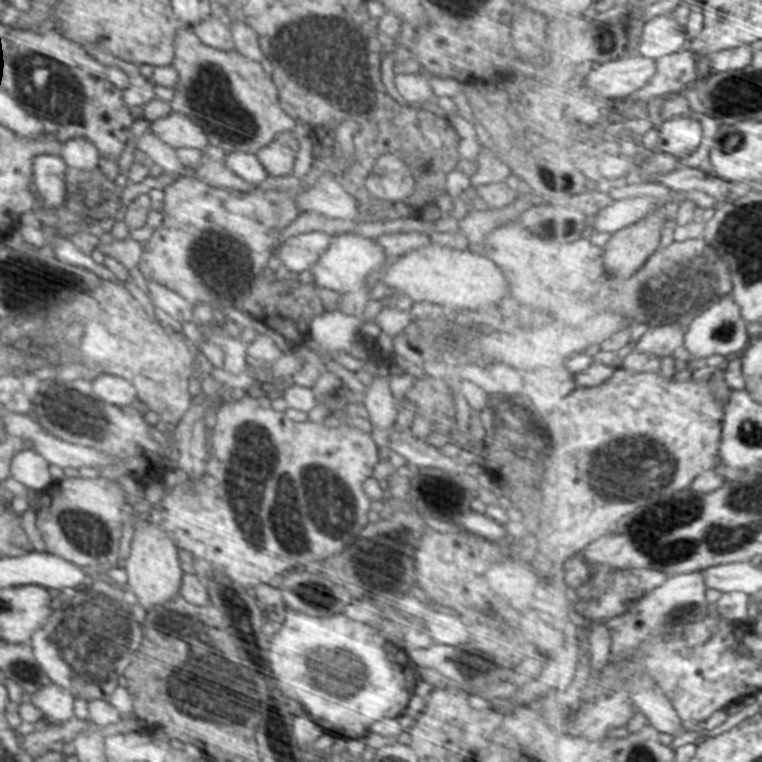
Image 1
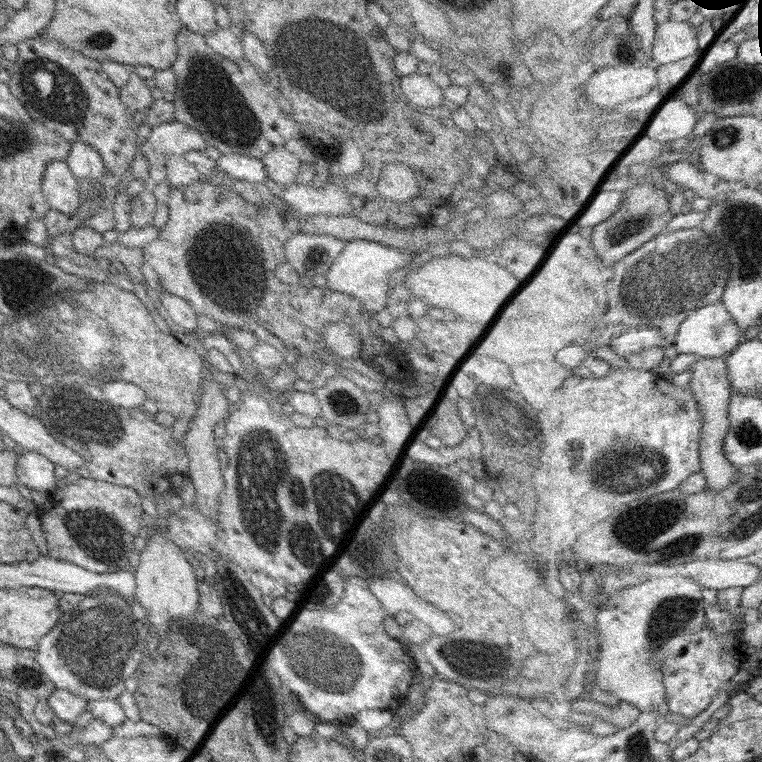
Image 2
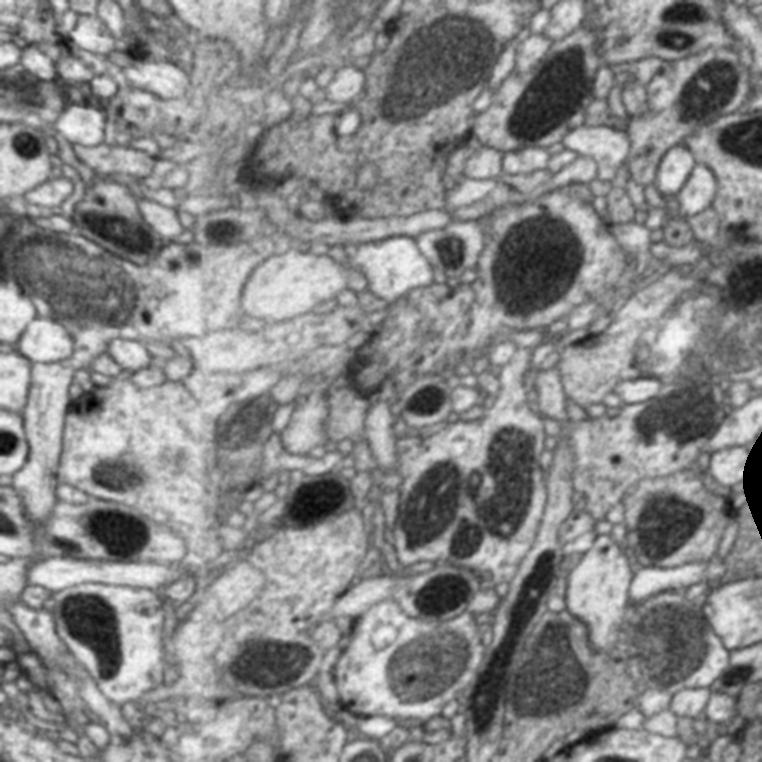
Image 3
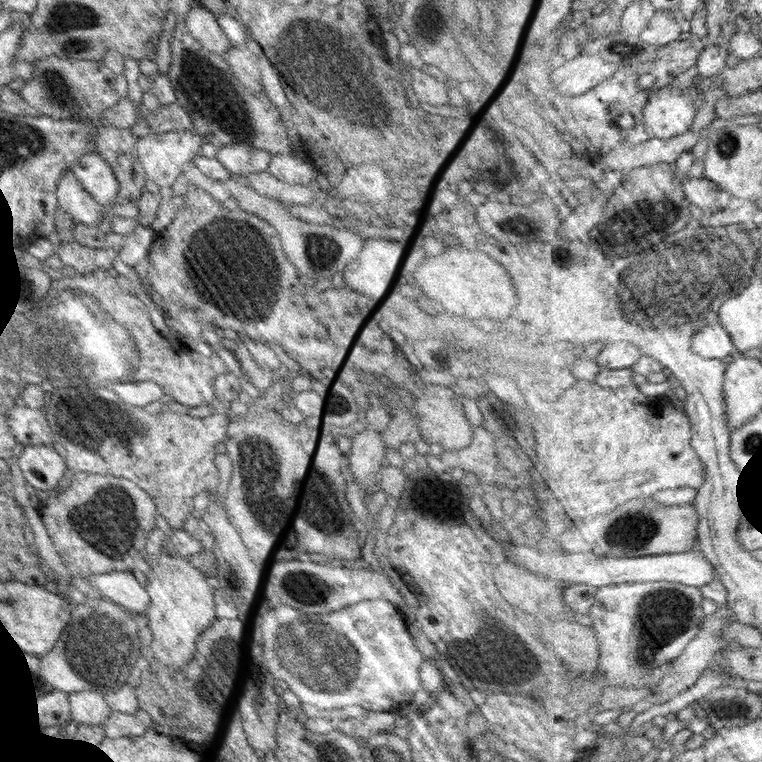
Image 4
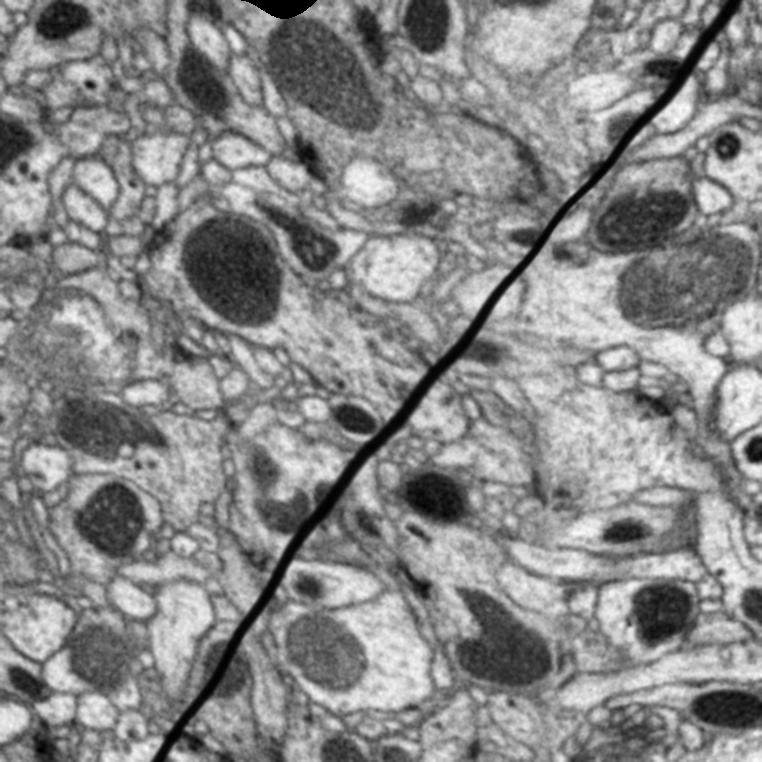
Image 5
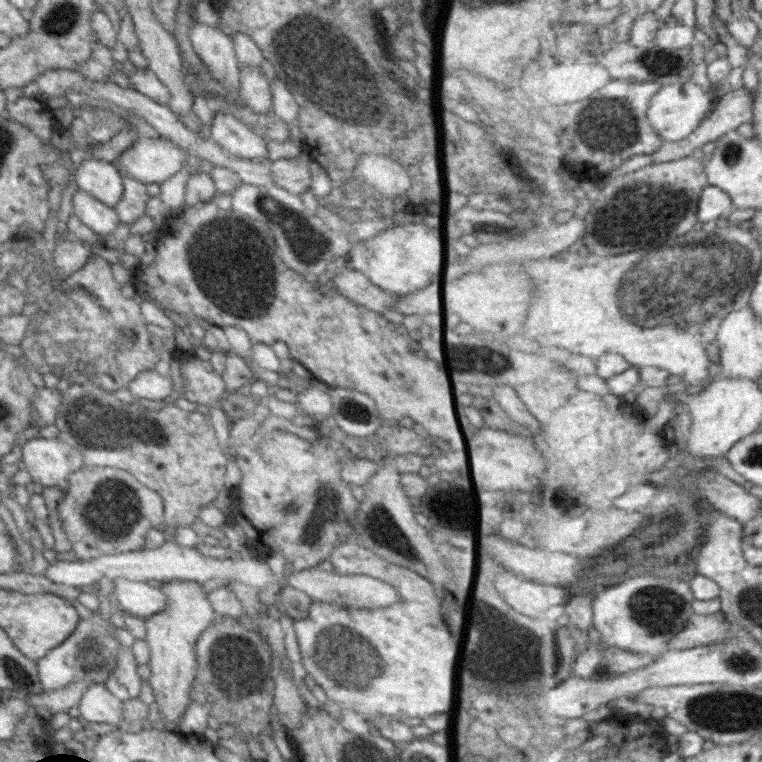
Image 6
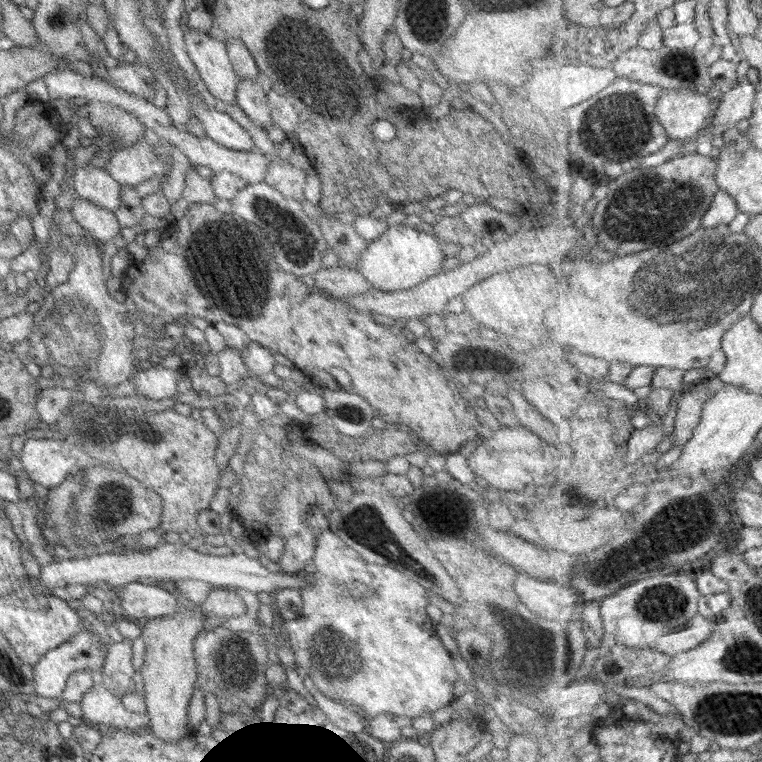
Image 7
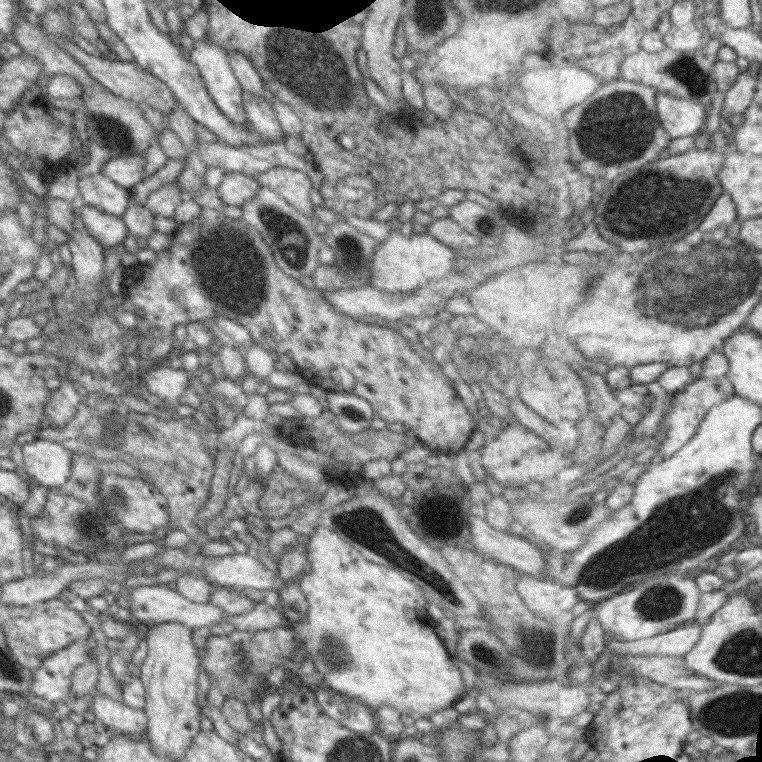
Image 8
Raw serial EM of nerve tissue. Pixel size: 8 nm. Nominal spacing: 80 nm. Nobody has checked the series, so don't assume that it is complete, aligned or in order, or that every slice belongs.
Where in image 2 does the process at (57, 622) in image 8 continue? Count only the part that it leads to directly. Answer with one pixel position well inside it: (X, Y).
(18, 616)

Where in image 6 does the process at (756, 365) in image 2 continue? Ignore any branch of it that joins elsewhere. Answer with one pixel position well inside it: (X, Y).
(727, 411)

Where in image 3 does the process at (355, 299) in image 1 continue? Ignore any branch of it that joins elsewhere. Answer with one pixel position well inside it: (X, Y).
(394, 267)

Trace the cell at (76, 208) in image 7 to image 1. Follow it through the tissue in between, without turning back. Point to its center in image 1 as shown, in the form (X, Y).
(49, 171)

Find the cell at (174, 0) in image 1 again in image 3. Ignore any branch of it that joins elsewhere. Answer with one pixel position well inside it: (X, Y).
(568, 15)

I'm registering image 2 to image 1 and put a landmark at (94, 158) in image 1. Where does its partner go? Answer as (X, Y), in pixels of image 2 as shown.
(97, 160)

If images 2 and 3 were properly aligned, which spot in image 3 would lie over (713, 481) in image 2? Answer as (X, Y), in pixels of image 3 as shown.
(43, 485)

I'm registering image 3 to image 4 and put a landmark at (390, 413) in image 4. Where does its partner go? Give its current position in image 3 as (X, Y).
(362, 417)

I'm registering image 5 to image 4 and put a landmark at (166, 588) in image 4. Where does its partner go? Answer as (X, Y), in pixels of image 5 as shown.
(164, 590)

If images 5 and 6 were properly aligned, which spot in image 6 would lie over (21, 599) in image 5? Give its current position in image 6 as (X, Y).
(17, 594)

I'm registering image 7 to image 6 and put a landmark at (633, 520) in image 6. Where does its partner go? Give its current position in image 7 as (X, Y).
(643, 520)

